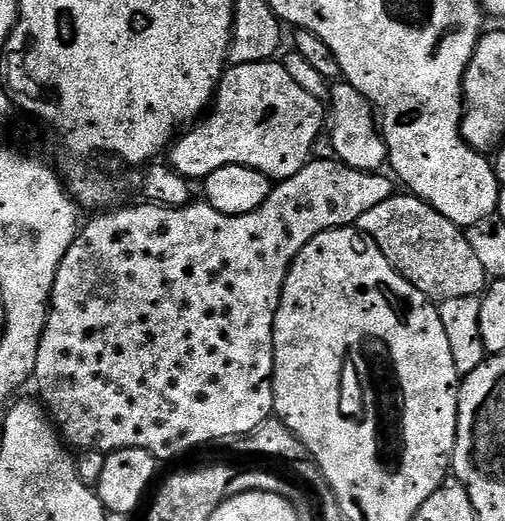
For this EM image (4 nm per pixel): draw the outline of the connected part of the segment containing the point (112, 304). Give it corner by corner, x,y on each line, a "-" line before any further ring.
312,159
308,161
305,168
301,171
297,171
297,175
293,175
287,181
278,182
278,184
272,188
269,199
265,199
265,203
261,203
261,207
257,207
257,211
246,213
245,215
237,215
236,217
233,215
225,215
221,211
214,209
213,206
208,205
206,200
203,199
196,200
190,205
182,205
179,209
172,209
162,203
142,203
143,205
127,205
124,209
112,208
110,211
100,212
98,215
92,216
95,218
93,218
88,225
86,222
86,224
76,232
75,241
69,247
69,251
65,251
65,259
61,259
61,267
55,276
53,291
51,292
51,307
47,310
45,331
41,335
41,343
37,347
37,367
35,368
35,376
33,378
33,385
39,388
39,394
37,394
38,400
49,410
49,416
56,430
58,430
68,446
74,447
79,451
96,449
106,454
116,453
119,449
140,449
141,451
149,451
160,462
163,462
169,460
170,457
179,457
182,453
187,453
190,449
197,448
198,445
207,445
210,441
230,442
232,437
240,437
249,431
253,431
253,427
261,427
261,423
265,423
273,416
275,412
275,396
273,395
273,383
271,382
271,376
275,374
273,327
275,326
277,307
279,306
279,300
283,294
283,284
287,278
288,269
290,269
291,264
295,262
295,257
298,253
305,247
305,243
309,243
317,235
321,235
330,229
346,229
354,226
361,219
361,215
365,215
365,211
373,211
373,207
377,207
377,203
385,203
385,199
396,196
397,193
397,189
395,189
396,182
392,180
390,176
387,176
387,178
379,173
362,173
356,169
349,168
348,165
344,165
343,162
338,159
330,160
331,161
318,161
318,159

